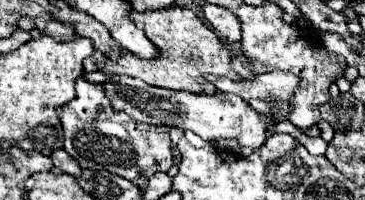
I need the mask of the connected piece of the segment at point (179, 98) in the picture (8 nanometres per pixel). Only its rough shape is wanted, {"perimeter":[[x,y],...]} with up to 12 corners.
{"perimeter":[[129,76],[103,84],[115,110],[261,148],[275,118],[235,94],[193,94]]}

